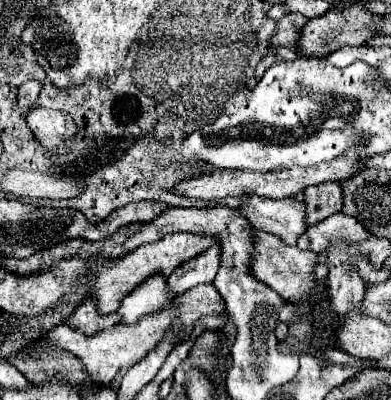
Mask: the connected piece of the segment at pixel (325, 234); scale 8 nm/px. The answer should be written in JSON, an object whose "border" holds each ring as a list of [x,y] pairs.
{"border":[[[337,212],[325,222],[317,222],[315,226],[309,226],[307,232],[299,238],[301,248],[309,248],[319,254],[319,266],[317,266],[317,278],[323,280],[327,276],[327,250],[329,244],[335,244],[337,240],[347,240],[347,244],[359,244],[363,240],[373,238],[369,230],[365,230],[353,216],[347,216],[343,212]]]}

